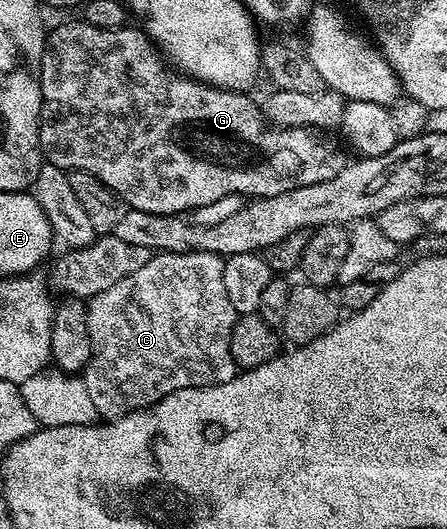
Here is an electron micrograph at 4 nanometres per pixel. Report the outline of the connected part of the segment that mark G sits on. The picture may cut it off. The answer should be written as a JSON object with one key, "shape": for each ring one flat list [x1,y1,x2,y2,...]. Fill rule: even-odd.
{"shape":[[74,18,47,31,46,45,40,61,42,69,37,69,36,72,38,85,42,91,42,109,38,119,38,146,42,149,45,163,75,172,92,174,97,180,104,182,104,186,111,188,121,198,123,205,146,211,148,214,168,216,189,213,191,209,207,206,210,202,230,193,238,193,243,198,255,198,281,194,312,183,325,182,335,178,336,174,347,165,348,156,342,153,343,145,337,139,334,141,329,131,316,128,276,128,267,124,261,107,257,103,253,104,246,97,245,91,232,92,229,88,213,88,211,84,187,78,183,73,168,66,160,49,154,45,153,40,142,31,141,27,130,27,100,30,96,26,88,26,81,18]]}

